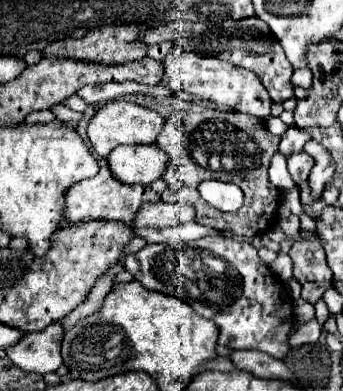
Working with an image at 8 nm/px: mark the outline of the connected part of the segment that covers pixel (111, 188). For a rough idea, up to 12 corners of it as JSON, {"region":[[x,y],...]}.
{"region":[[106,159],[100,173],[68,189],[66,219],[118,219],[130,225],[156,195],[120,185]]}

